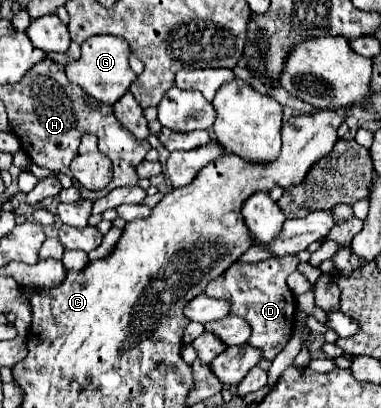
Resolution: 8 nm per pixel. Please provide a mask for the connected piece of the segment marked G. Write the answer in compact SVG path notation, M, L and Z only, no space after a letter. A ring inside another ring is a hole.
M93 35L81 43L81 57L65 67L67 79L79 85L89 97L95 97L101 103L113 105L123 93L129 91L131 83L135 81L135 73L129 67L131 49L129 43L115 35Z

